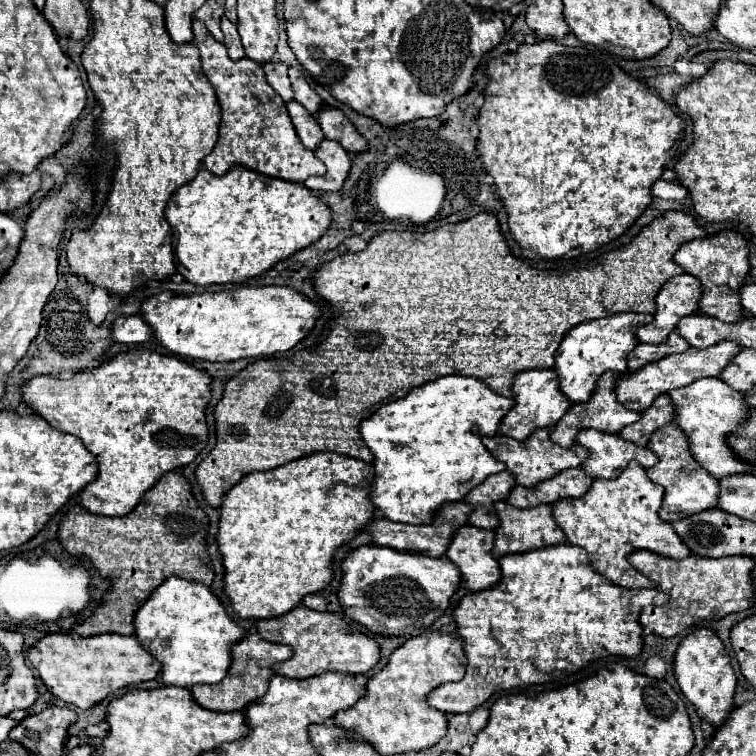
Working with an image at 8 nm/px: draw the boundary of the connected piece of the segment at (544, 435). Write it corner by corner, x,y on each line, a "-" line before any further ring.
536,430
528,440
520,442
514,438
506,438
506,436
494,436
494,438
484,438
484,446
490,450
490,454
504,462
506,468
510,472
516,474
516,480
520,486
536,486
538,482
544,482
556,474
560,474
562,470
568,468
576,468
580,466
586,458
588,458
588,450
580,444
574,444
572,448
562,448
556,442
550,440
550,430

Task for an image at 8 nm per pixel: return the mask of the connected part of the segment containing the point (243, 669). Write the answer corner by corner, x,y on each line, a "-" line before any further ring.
248,634
242,642
238,642
234,648
232,648
232,666
230,666
230,672
228,676
210,686
210,684
198,684
192,688
192,694
194,694
194,700
202,706
202,708
208,708
208,710
216,710
216,712
234,712
234,710
244,710
248,704
256,702
258,698
262,698
266,692
268,692
268,682
274,674
272,666
278,664
278,662
284,662
292,656
292,648
290,646
282,646
282,644
272,644
272,642
266,642
264,638
260,638
258,634

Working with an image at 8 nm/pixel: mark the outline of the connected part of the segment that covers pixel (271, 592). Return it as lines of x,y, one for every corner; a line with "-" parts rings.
318,452
288,462
272,472
252,472
242,478
222,502
218,546
226,568
224,590
240,618
272,618
294,610
304,596
328,586
334,578
334,552
354,540
358,532
374,520
372,488
374,466
334,454

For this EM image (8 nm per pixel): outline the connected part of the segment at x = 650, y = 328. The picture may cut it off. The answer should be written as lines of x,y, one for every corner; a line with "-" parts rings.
692,274
670,278
656,296
658,310
654,314
654,320
636,332
638,340
648,344
662,344
666,336
678,326
680,318
700,312
700,298
702,284
698,278

